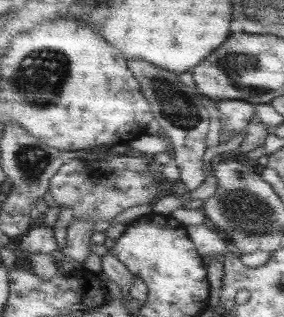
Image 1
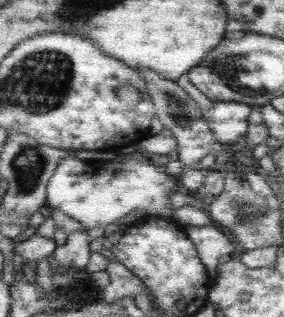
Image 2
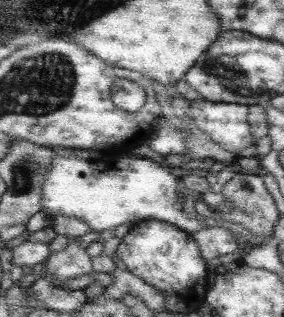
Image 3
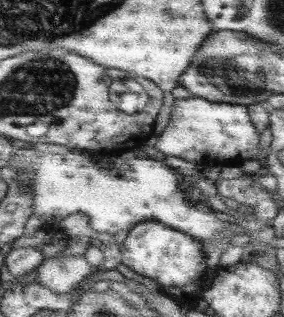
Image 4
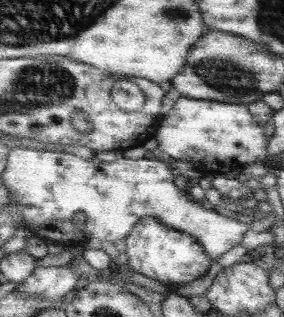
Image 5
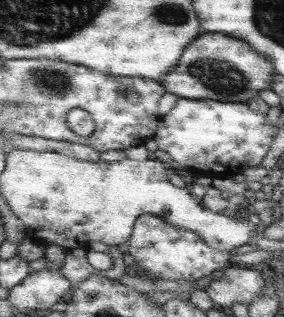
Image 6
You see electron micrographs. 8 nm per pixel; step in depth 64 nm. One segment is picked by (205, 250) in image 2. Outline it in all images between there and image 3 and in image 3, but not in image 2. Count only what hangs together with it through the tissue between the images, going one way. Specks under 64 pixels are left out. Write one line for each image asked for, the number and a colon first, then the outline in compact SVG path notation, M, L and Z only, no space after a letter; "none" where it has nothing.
3: M211 226L211 228L199 230L193 238L201 244L201 254L205 256L207 264L217 262L217 258L231 254L237 248L237 238L233 238L231 232L221 226Z

